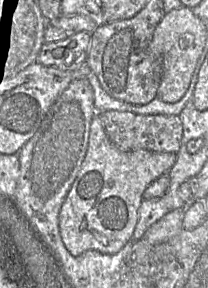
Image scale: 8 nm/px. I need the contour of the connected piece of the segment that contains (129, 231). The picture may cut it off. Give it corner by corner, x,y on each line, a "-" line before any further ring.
96,112
90,125
85,158
59,212
60,235
68,251
73,256
88,250
117,253
132,239
143,192
149,184
169,173
175,161
174,153
119,149
108,138

